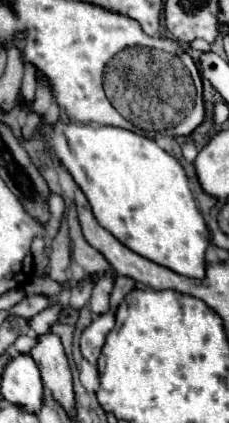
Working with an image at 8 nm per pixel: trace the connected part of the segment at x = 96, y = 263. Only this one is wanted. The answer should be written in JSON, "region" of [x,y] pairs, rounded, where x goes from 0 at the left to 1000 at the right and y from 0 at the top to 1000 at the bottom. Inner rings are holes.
{"region":[[[328,485],[301,489],[301,499],[293,499],[293,522],[301,522],[301,560],[310,560],[310,570],[319,570],[319,617],[328,617],[336,626],[354,626],[380,650],[397,650],[397,645],[450,645],[450,641],[476,631],[476,622],[467,622],[467,612],[459,612],[424,589],[406,589],[406,584],[371,570],[371,560],[362,560],[362,551],[354,551],[345,518],[336,518]]]}

